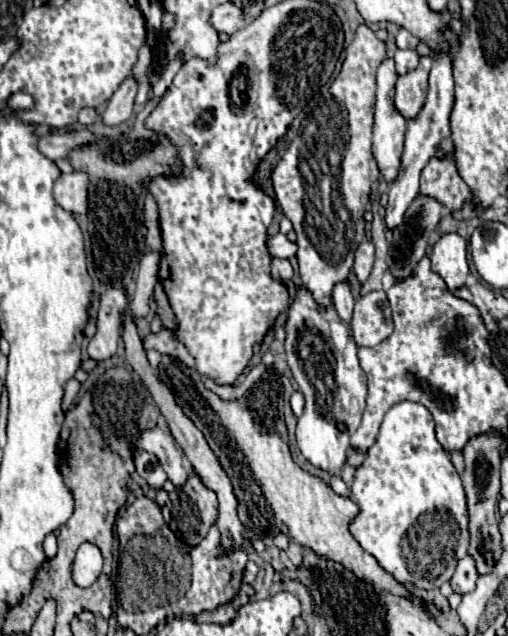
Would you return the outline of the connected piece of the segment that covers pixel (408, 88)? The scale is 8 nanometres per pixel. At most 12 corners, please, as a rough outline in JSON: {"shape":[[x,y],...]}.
{"shape":[[430,57],[396,79],[394,105],[404,119],[420,113],[428,91]]}

